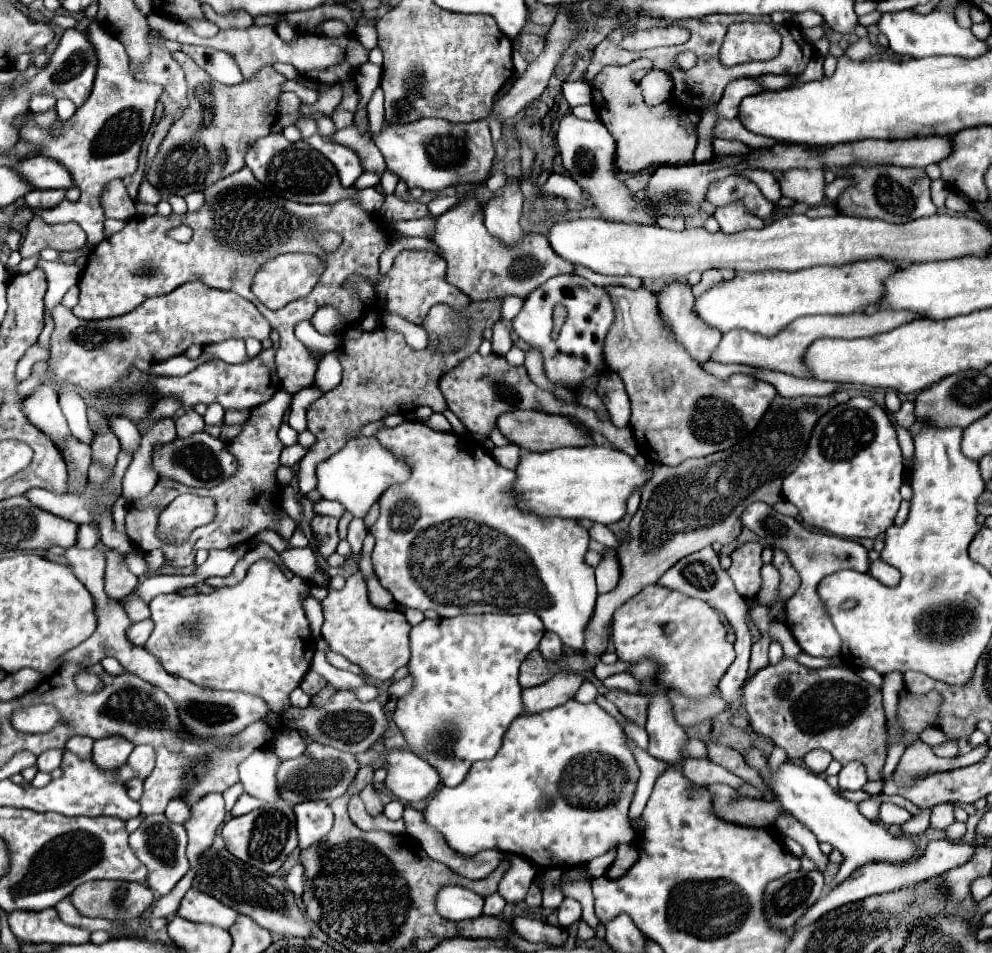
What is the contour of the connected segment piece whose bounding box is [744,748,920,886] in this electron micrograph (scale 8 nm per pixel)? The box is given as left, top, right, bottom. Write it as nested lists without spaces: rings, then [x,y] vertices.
[[[750,748],[748,752],[744,752],[744,760],[764,776],[766,784],[772,788],[772,792],[774,792],[776,800],[782,804],[782,808],[792,812],[802,824],[806,824],[816,834],[818,842],[830,842],[836,850],[842,852],[844,860],[842,860],[840,872],[834,878],[834,886],[844,882],[856,868],[864,866],[866,862],[902,864],[902,862],[914,860],[920,854],[918,844],[910,836],[904,836],[904,834],[894,836],[886,828],[882,828],[880,822],[872,822],[872,820],[864,818],[858,812],[856,802],[842,798],[838,792],[834,792],[830,788],[830,784],[822,776],[810,772],[808,768],[804,768],[796,762],[784,762],[776,774],[770,774],[768,758],[758,748]]]

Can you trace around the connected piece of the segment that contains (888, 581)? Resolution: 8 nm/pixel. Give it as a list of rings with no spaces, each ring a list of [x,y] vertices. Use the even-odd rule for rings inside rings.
[[[874,560],[870,562],[870,570],[868,570],[870,576],[874,576],[876,580],[880,580],[882,584],[886,586],[896,586],[900,582],[900,572],[892,566],[888,566],[886,562],[880,562],[880,560]]]

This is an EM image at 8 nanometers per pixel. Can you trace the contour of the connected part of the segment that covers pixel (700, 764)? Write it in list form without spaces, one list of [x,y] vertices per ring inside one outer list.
[[[690,758],[690,760],[684,762],[684,774],[688,778],[692,778],[700,786],[710,786],[710,784],[720,782],[720,784],[728,784],[732,788],[740,788],[744,784],[742,778],[734,776],[726,768],[722,768],[722,766],[714,764],[714,762],[696,760],[696,758]]]

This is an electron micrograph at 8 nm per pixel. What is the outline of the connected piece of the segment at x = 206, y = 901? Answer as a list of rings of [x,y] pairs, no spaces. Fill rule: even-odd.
[[[190,888],[180,902],[178,916],[192,922],[220,924],[222,928],[230,928],[238,920],[240,912],[224,906],[220,900],[216,900],[214,896],[208,896],[206,892]]]

